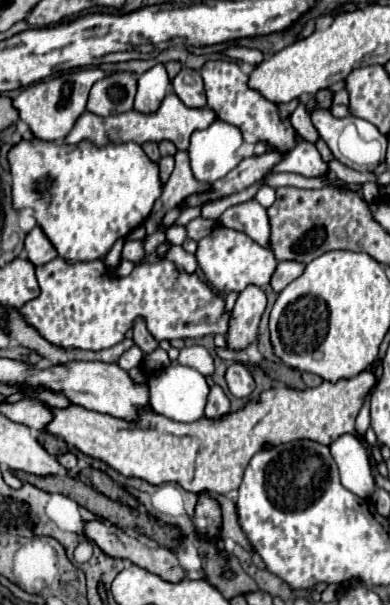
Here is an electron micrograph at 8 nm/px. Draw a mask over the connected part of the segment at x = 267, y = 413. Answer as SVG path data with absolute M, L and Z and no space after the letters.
M364 370L350 380L338 380L336 384L322 382L318 388L294 390L288 386L274 386L264 390L258 398L248 400L240 410L228 412L222 420L204 416L190 424L174 422L154 410L142 412L138 420L128 422L70 404L66 408L50 408L52 420L44 430L64 438L66 444L78 448L82 454L106 462L122 476L144 478L154 486L176 482L194 494L202 490L228 494L240 486L250 458L266 444L278 446L306 438L328 446L342 434L354 432L354 420L374 384L374 374Z

